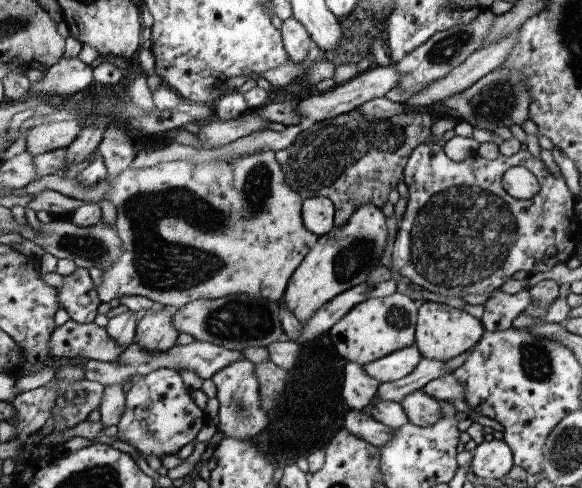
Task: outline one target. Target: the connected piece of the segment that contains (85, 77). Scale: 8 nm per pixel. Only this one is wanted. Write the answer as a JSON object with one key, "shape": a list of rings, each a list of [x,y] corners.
{"shape":[[[78,57],[61,58],[54,66],[45,70],[45,78],[42,82],[32,84],[31,95],[49,94],[52,96],[81,93],[91,86],[93,80],[94,69]]]}

